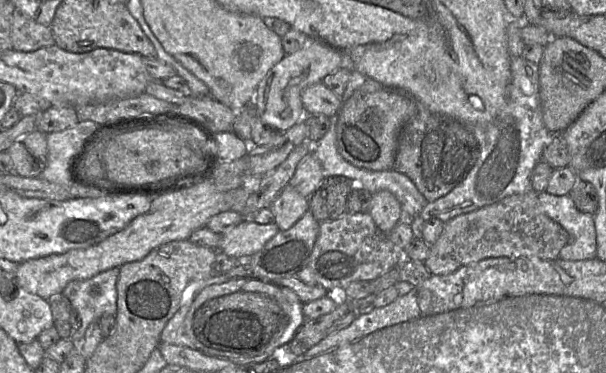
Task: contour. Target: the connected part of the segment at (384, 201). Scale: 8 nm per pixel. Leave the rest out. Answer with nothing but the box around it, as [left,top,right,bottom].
[369,190,401,234]

